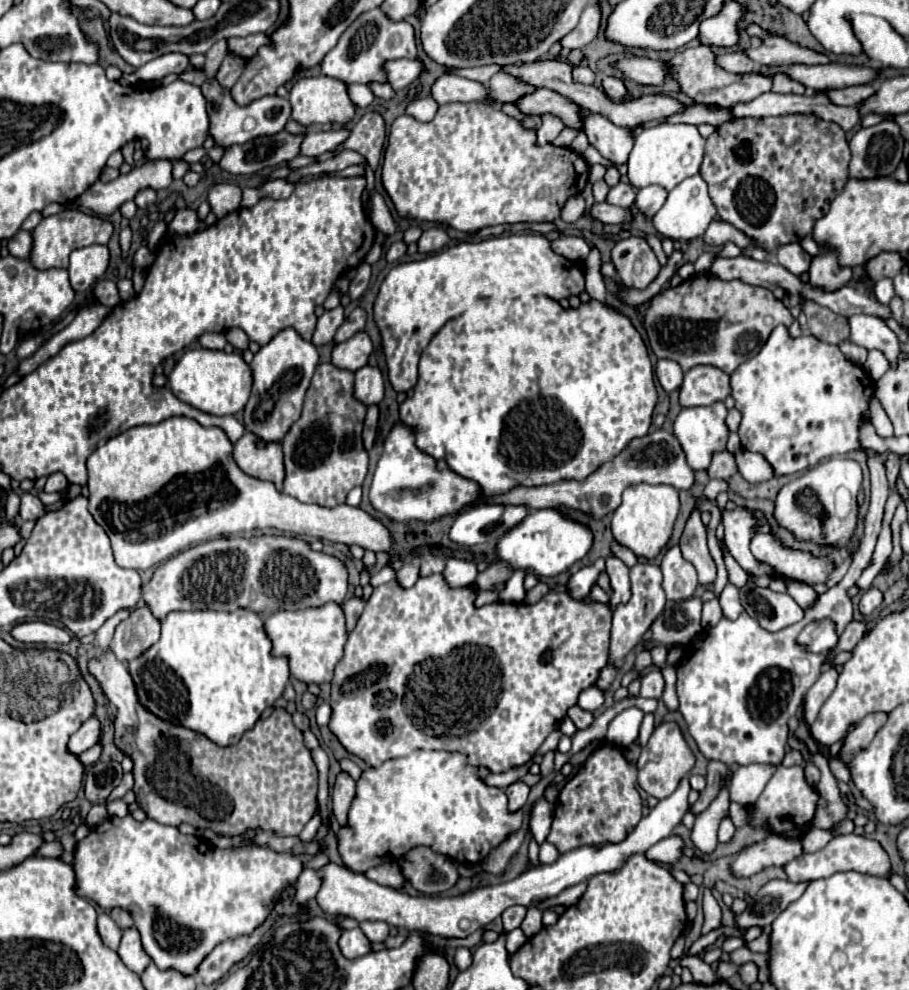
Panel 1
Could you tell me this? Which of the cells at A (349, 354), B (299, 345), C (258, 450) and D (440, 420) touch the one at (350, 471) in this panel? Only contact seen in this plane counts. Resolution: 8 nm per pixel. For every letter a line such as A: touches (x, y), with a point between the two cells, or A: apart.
A: touches (341, 368)
B: touches (302, 404)
C: touches (284, 466)
D: apart

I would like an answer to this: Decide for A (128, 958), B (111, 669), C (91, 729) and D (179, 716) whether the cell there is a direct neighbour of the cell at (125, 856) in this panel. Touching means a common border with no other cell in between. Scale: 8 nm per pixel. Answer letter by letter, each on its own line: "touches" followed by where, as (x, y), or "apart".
A: touches (141, 944)
B: touches (317, 779)
C: apart
D: apart

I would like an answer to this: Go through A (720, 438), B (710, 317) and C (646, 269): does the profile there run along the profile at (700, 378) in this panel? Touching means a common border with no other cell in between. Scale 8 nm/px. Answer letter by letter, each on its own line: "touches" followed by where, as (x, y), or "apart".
A: touches (703, 405)
B: touches (709, 365)
C: apart

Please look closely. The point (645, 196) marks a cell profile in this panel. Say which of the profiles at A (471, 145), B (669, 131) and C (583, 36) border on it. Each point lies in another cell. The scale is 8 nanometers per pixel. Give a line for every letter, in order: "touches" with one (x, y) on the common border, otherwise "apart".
A: apart
B: touches (654, 184)
C: apart

